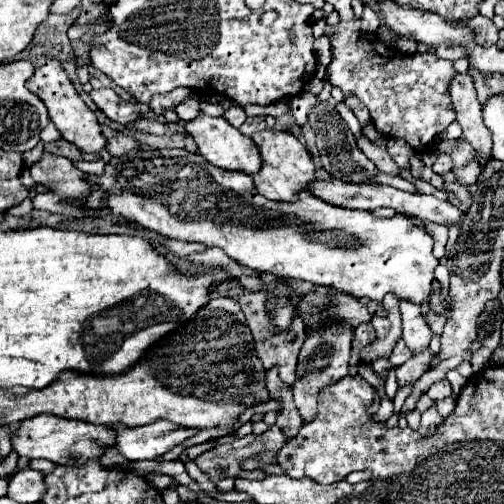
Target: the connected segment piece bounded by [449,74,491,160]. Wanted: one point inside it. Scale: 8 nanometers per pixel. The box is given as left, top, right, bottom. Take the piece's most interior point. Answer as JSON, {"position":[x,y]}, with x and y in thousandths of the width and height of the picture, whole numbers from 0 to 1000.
{"position":[931,222]}

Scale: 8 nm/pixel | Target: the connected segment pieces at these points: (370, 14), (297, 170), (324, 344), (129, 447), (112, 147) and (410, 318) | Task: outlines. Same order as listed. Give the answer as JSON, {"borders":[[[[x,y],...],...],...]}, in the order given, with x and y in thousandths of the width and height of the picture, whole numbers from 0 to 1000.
{"borders":[[[[724,12],[724,24],[720,24],[720,36],[716,36],[716,52],[720,52],[720,63],[728,63],[728,67],[744,67],[748,63],[748,56],[752,56],[752,36],[748,36],[748,28],[732,16],[732,12]]],[[[522,258],[502,270],[502,282],[510,286],[522,329],[502,349],[502,361],[510,369],[510,381],[518,381],[534,397],[589,397],[597,377],[609,377],[625,361],[625,325],[613,306],[613,298],[577,266],[577,262],[554,262],[554,258]]],[[[681,643],[637,651],[633,663],[609,659],[609,671],[601,679],[601,690],[593,698],[593,722],[589,722],[589,758],[581,758],[581,782],[585,782],[585,806],[597,817],[601,833],[621,833],[629,817],[629,778],[641,766],[653,766],[681,746],[688,746],[692,730],[692,698],[700,679],[700,655],[681,651]]],[[[315,833],[280,849],[252,849],[244,841],[224,845],[228,889],[252,913],[308,913],[363,873],[363,849]]],[[[204,250],[204,266],[212,274],[212,298],[224,310],[248,310],[248,306],[256,306],[264,298],[280,298],[280,290],[276,290],[272,278],[264,278],[260,270],[248,270],[236,258],[224,258],[216,250]]],[[[796,595],[792,599],[796,627],[800,627],[800,675],[815,698],[831,698],[851,687],[855,675],[855,651],[843,643],[835,611],[819,599]]]]}

